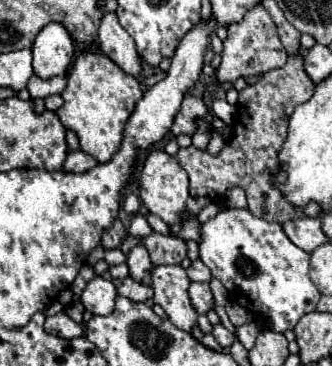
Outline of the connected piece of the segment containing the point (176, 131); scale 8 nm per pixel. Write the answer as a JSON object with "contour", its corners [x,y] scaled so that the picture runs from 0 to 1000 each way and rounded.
{"contour":[[[560,257],[554,273],[548,273],[548,290],[542,290],[542,306],[530,311],[530,328],[524,328],[518,350],[512,350],[512,366],[518,372],[542,372],[542,366],[560,361],[566,372],[578,372],[584,355],[590,355],[590,344],[584,344],[590,322],[620,322],[627,333],[639,333],[620,284],[602,268]]]}

